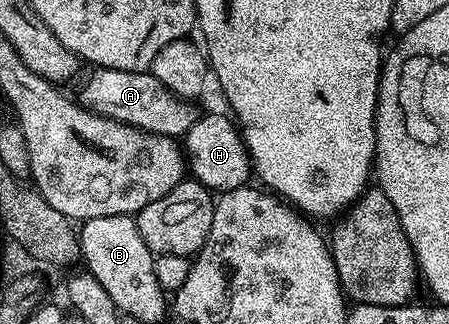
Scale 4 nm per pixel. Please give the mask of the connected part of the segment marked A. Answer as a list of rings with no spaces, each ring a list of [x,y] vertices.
[[[97,68],[92,72],[94,73],[84,82],[77,94],[78,101],[89,111],[111,117],[112,120],[122,121],[144,132],[174,138],[182,137],[184,132],[191,130],[191,126],[197,121],[198,109],[193,109],[194,105],[190,101],[174,96],[161,81],[157,80],[152,71]]]

